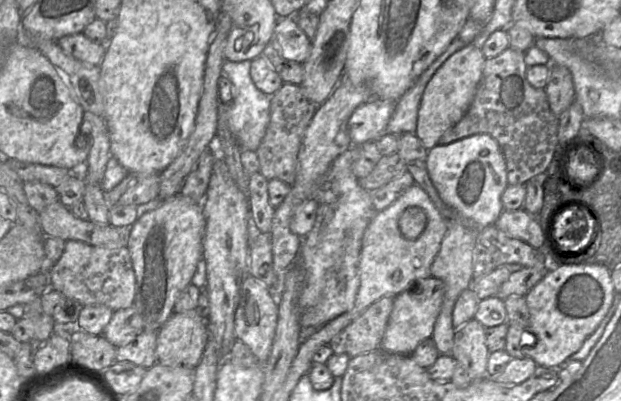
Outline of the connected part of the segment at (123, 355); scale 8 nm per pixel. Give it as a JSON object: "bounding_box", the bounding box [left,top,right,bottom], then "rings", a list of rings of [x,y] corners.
{"bounding_box":[116,331,157,369],"rings":[[[157,331],[140,333],[128,345],[117,348],[116,361],[129,361],[145,369],[151,368],[156,362]]]}

